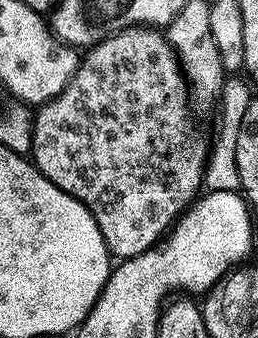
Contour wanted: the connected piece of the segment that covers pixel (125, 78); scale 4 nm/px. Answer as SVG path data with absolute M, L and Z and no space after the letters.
M155 27L123 29L122 32L105 38L100 45L88 48L82 54L77 71L71 76L70 83L54 99L46 101L34 110L29 157L35 168L41 170L58 189L73 195L73 199L77 199L93 215L105 239L105 247L111 252L112 258L136 257L147 249L155 248L164 240L168 230L174 226L182 214L187 212L189 206L196 200L197 194L204 188L204 169L208 161L209 145L199 137L191 137L191 113L193 114L193 109L189 104L187 78L183 76L179 60L175 57L166 36Z

